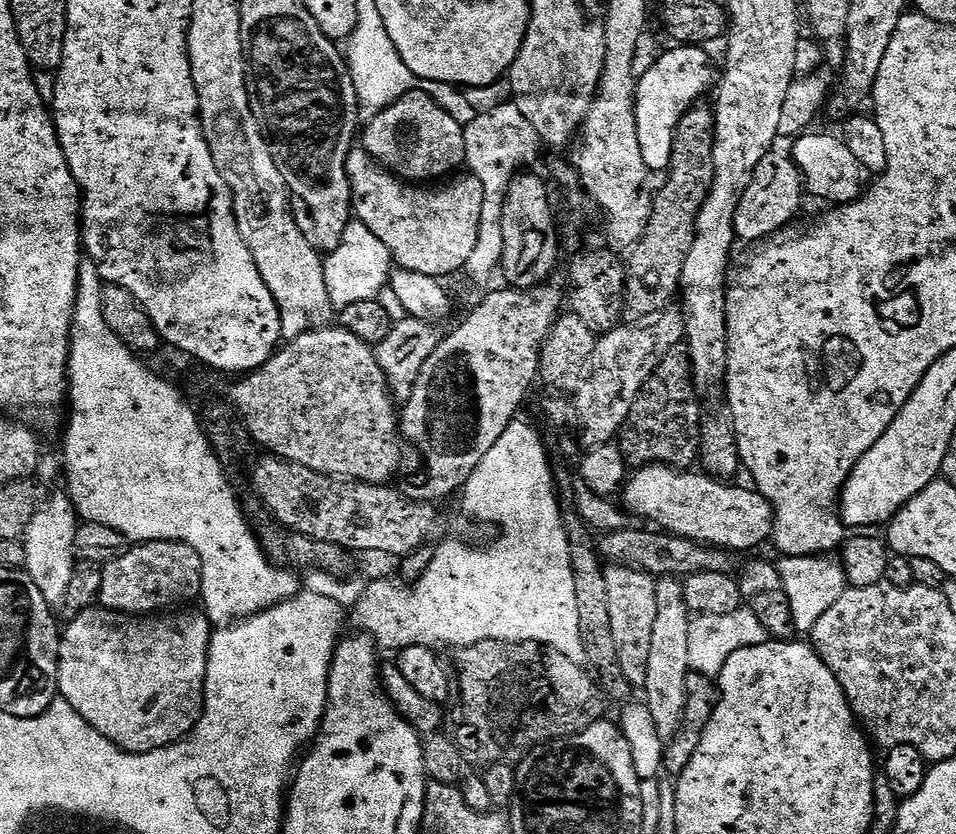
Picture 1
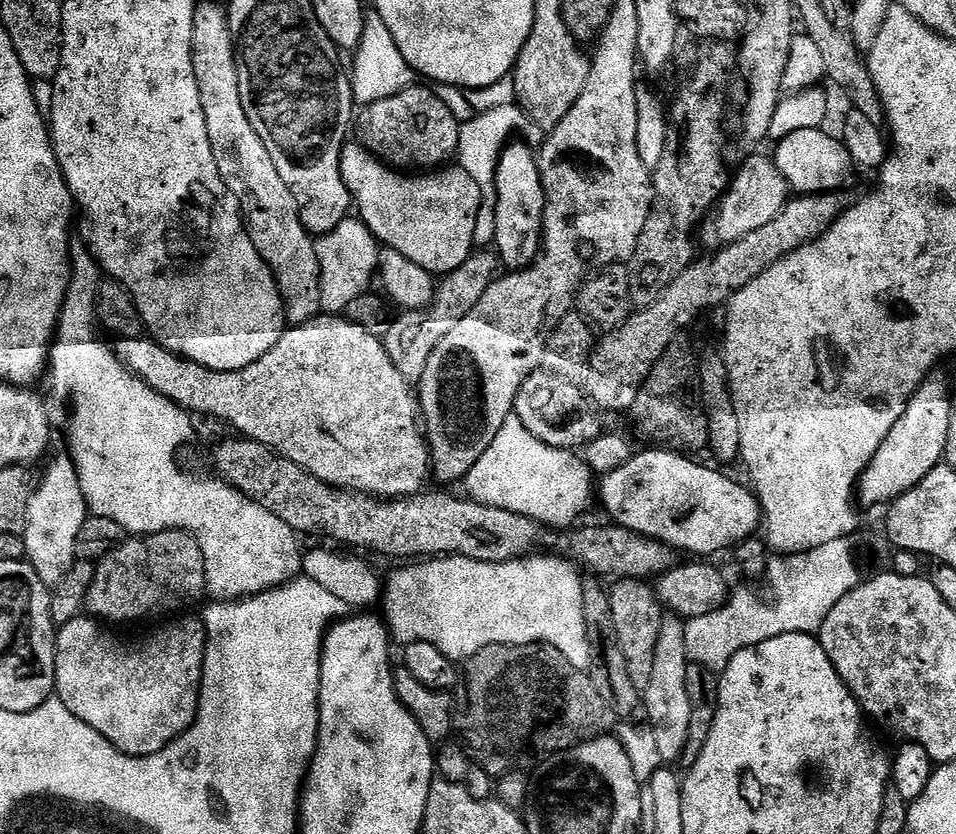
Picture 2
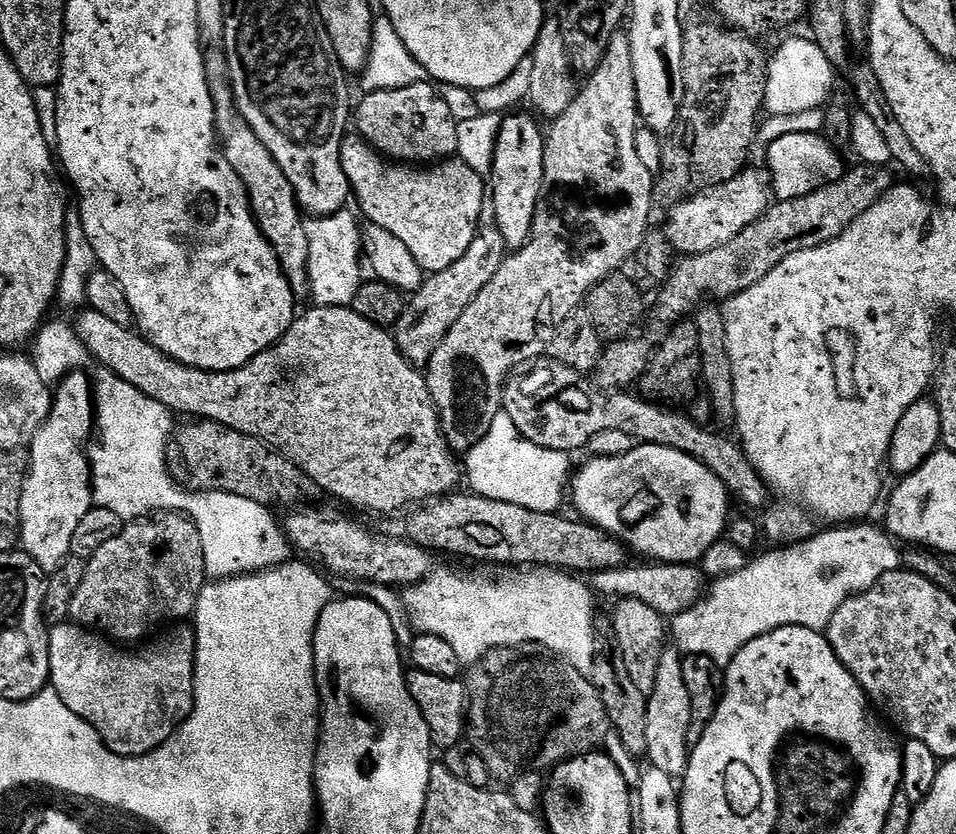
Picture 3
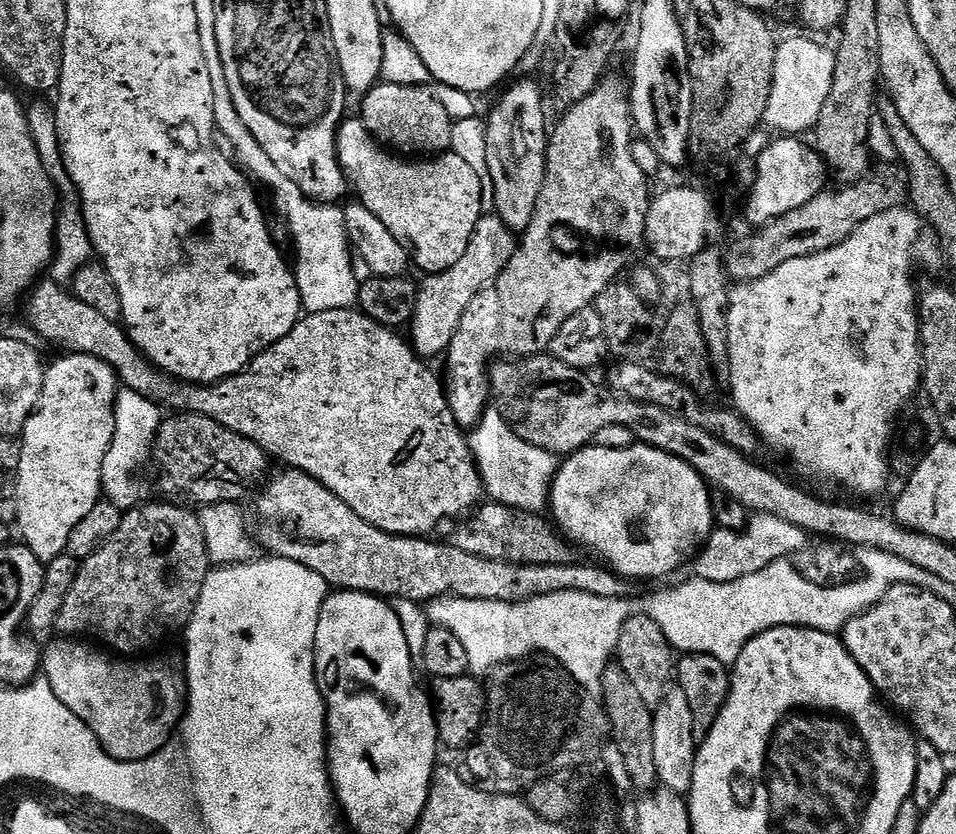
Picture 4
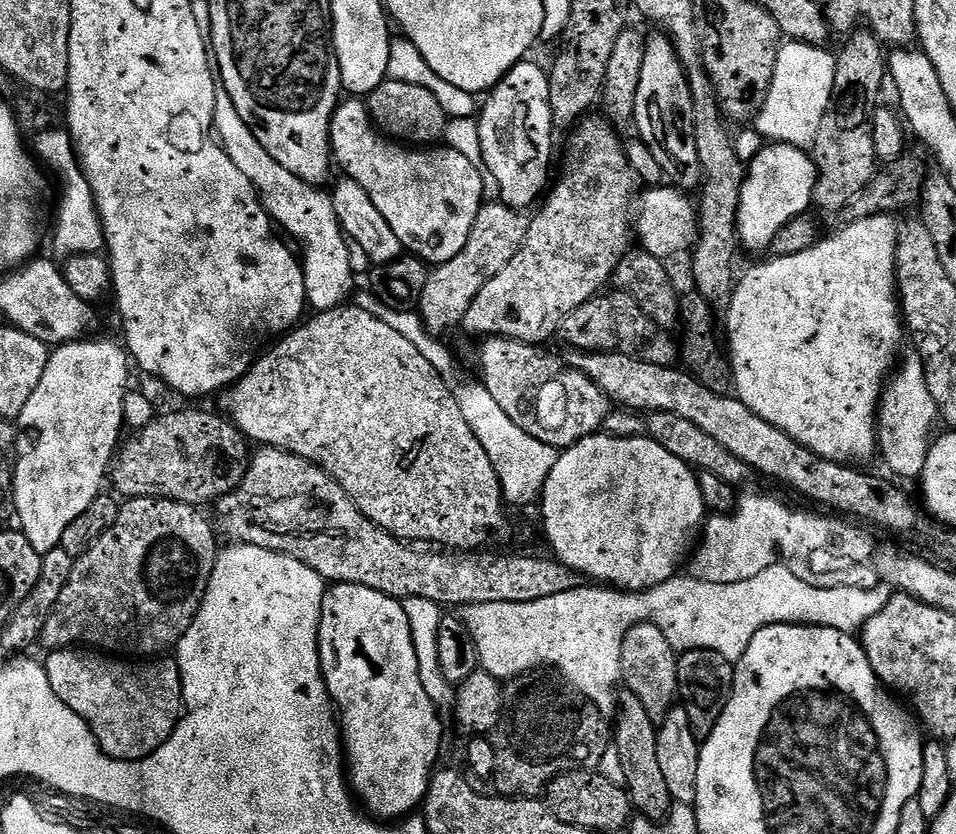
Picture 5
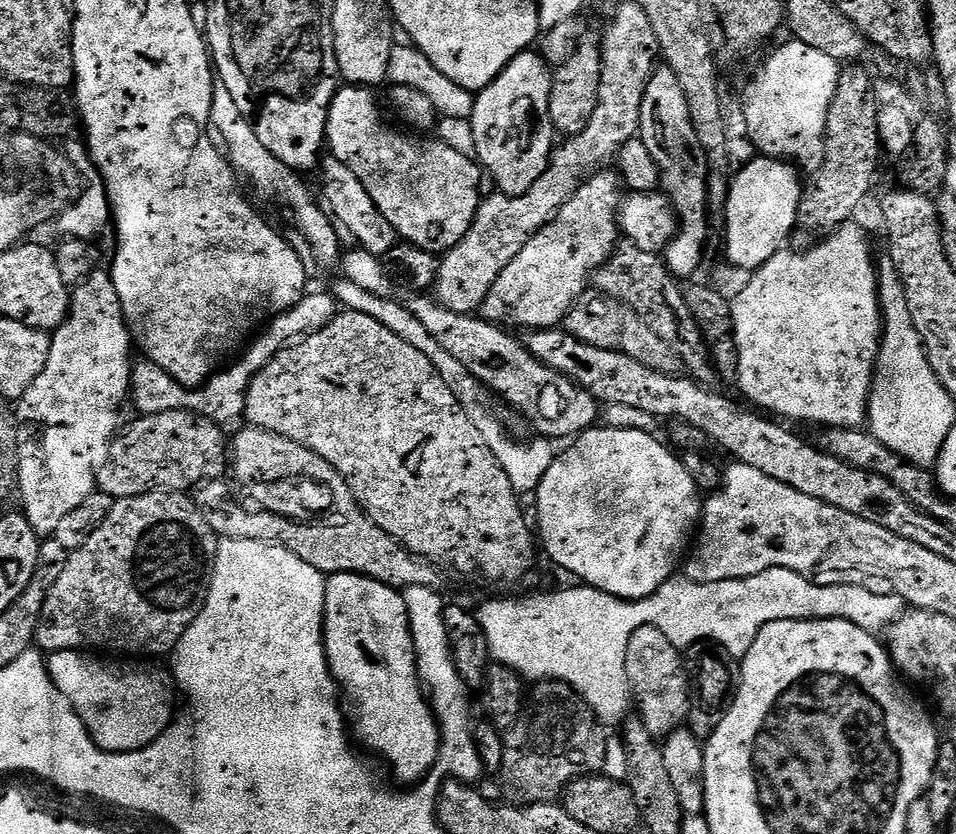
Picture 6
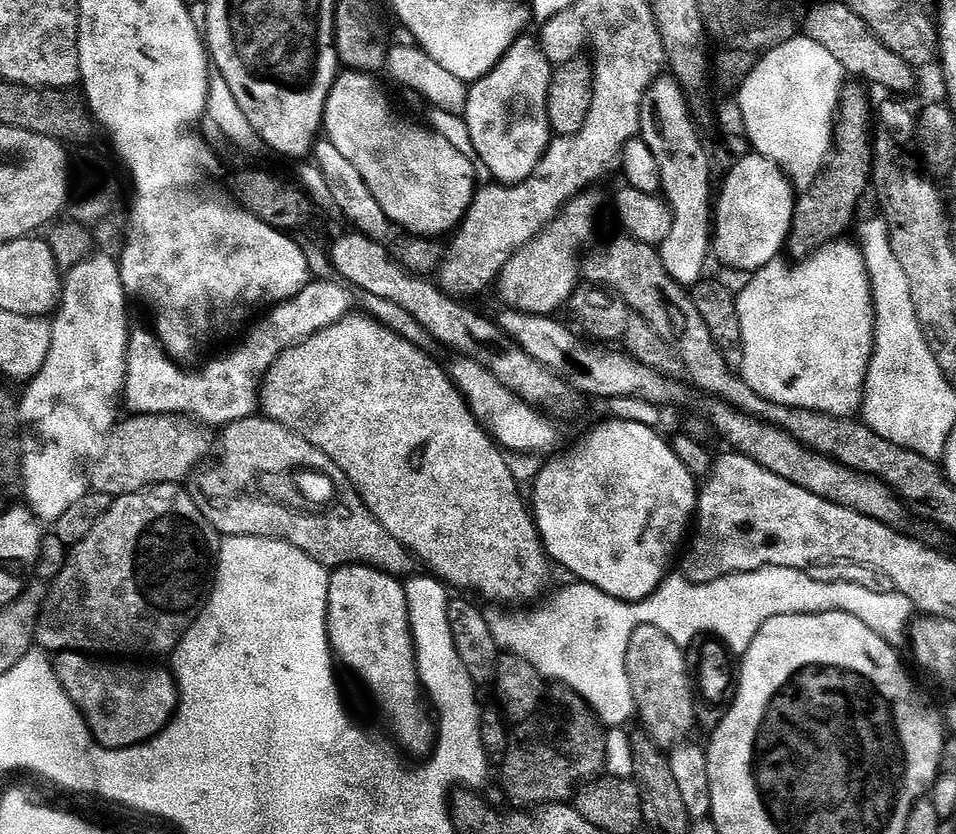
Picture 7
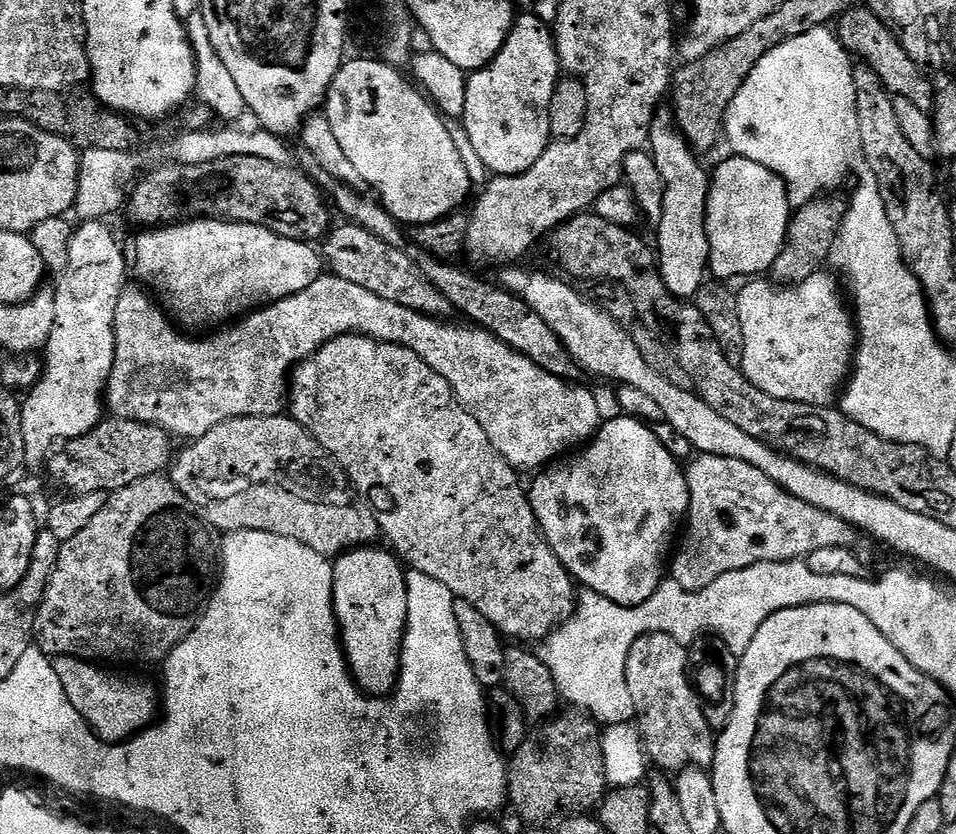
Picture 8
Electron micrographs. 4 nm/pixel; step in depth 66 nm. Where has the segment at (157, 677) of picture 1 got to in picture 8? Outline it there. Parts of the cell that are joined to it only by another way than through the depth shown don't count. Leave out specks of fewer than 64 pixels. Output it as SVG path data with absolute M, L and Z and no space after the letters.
M57 656L52 665L54 674L58 674L58 680L78 714L82 714L96 737L107 744L123 744L125 740L139 736L145 728L152 727L161 711L162 696L157 685L155 688L140 676L127 676L124 673L127 671L113 670L80 656Z

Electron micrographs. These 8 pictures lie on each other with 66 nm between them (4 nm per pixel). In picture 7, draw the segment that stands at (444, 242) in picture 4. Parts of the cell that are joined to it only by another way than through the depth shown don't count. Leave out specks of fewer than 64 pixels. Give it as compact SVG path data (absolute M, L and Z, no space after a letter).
M357 70L337 75L324 111L326 139L362 174L397 229L414 236L447 237L459 228L476 197L477 165L427 123L411 124L395 116L387 90L376 79L371 72Z

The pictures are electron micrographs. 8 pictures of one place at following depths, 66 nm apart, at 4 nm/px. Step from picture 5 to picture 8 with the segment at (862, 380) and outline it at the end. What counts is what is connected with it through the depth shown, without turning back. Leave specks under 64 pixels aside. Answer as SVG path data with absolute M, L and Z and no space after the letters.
M824 270L816 272L806 278L806 282L795 286L781 286L768 278L752 278L745 283L748 285L744 289L739 289L738 314L742 318L744 339L742 371L747 380L758 386L758 390L766 390L766 394L774 398L829 406L841 395L854 367L858 329L845 293L842 288L840 293L836 285L837 277L826 273Z

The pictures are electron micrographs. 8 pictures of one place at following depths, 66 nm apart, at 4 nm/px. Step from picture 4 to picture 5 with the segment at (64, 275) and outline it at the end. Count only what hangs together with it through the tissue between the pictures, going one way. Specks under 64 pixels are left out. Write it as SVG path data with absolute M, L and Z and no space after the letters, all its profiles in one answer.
M67 127L45 128L43 132L35 133L34 140L37 152L35 155L39 163L56 175L56 184L60 187L60 205L56 208L56 225L52 228L52 248L57 252L55 255L67 258L77 256L80 252L100 252L105 247L100 211L96 208L94 190L88 179L84 177L80 158L76 154L76 147Z

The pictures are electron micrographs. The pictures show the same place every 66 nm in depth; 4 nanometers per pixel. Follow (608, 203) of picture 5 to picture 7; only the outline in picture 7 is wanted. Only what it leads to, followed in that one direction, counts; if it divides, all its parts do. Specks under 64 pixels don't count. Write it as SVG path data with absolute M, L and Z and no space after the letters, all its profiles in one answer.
M589 190L575 196L565 206L564 211L544 229L539 232L534 240L520 252L506 262L504 271L500 273L498 289L504 295L504 304L509 308L519 308L522 312L536 312L540 316L551 316L558 312L558 308L571 301L572 293L577 291L582 280L582 251L580 244L584 244L592 236L592 223L596 220L596 196L595 191Z

